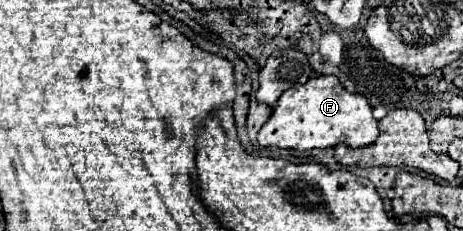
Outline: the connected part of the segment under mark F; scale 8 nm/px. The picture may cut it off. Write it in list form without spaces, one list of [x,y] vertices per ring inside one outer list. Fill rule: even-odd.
[[[334,75],[310,77],[304,85],[284,91],[270,119],[258,131],[258,143],[262,147],[286,147],[296,151],[324,149],[338,143],[356,149],[372,145],[376,137],[378,123],[372,117],[372,107],[368,101],[358,93],[348,93]]]

